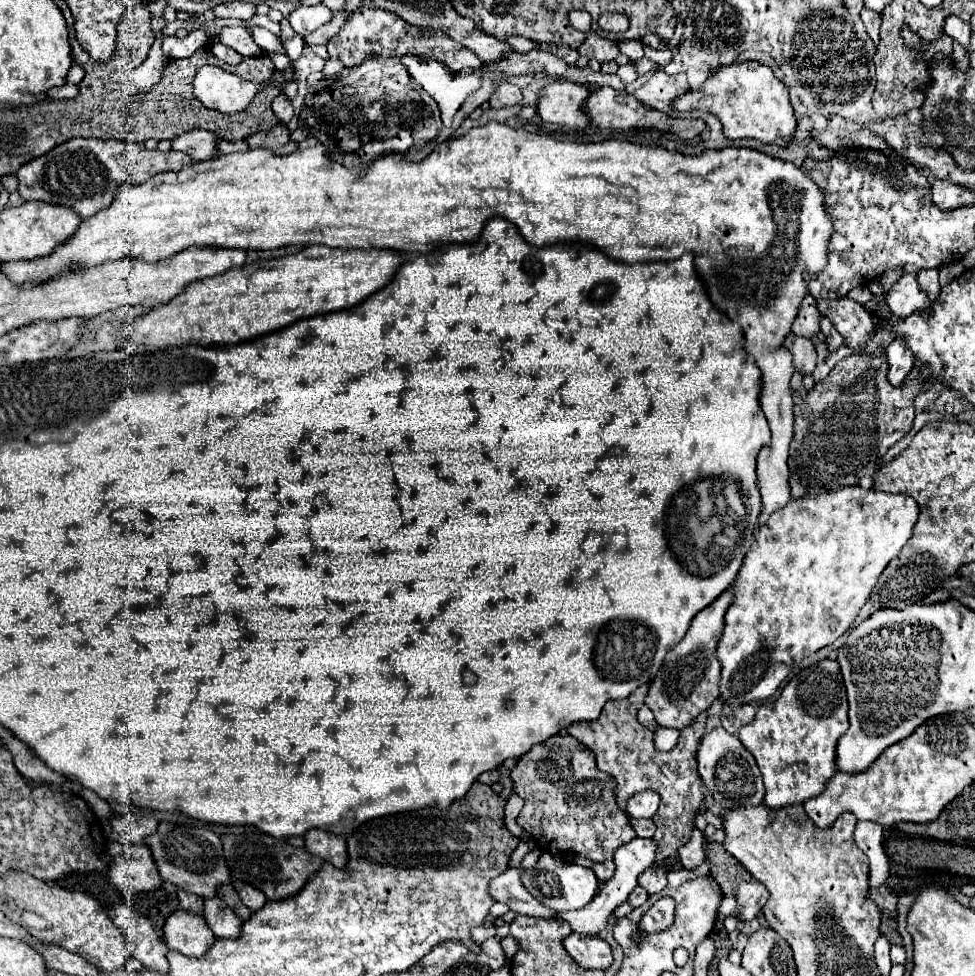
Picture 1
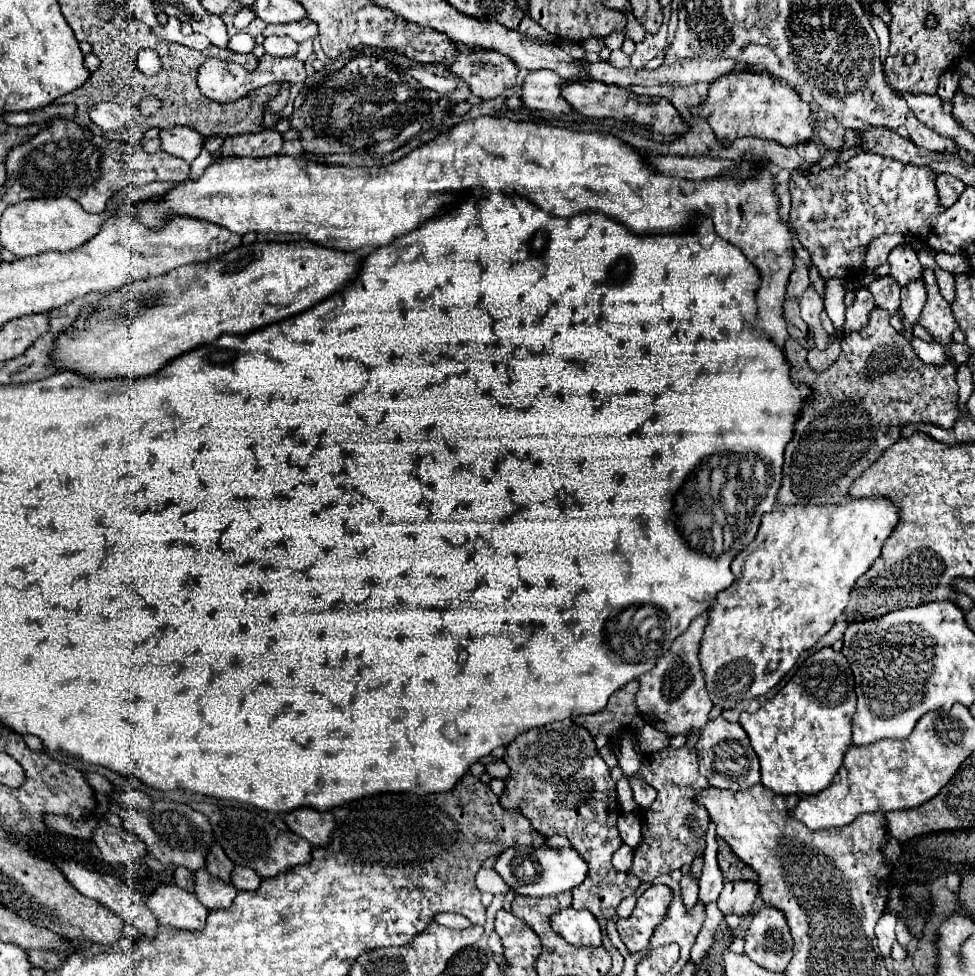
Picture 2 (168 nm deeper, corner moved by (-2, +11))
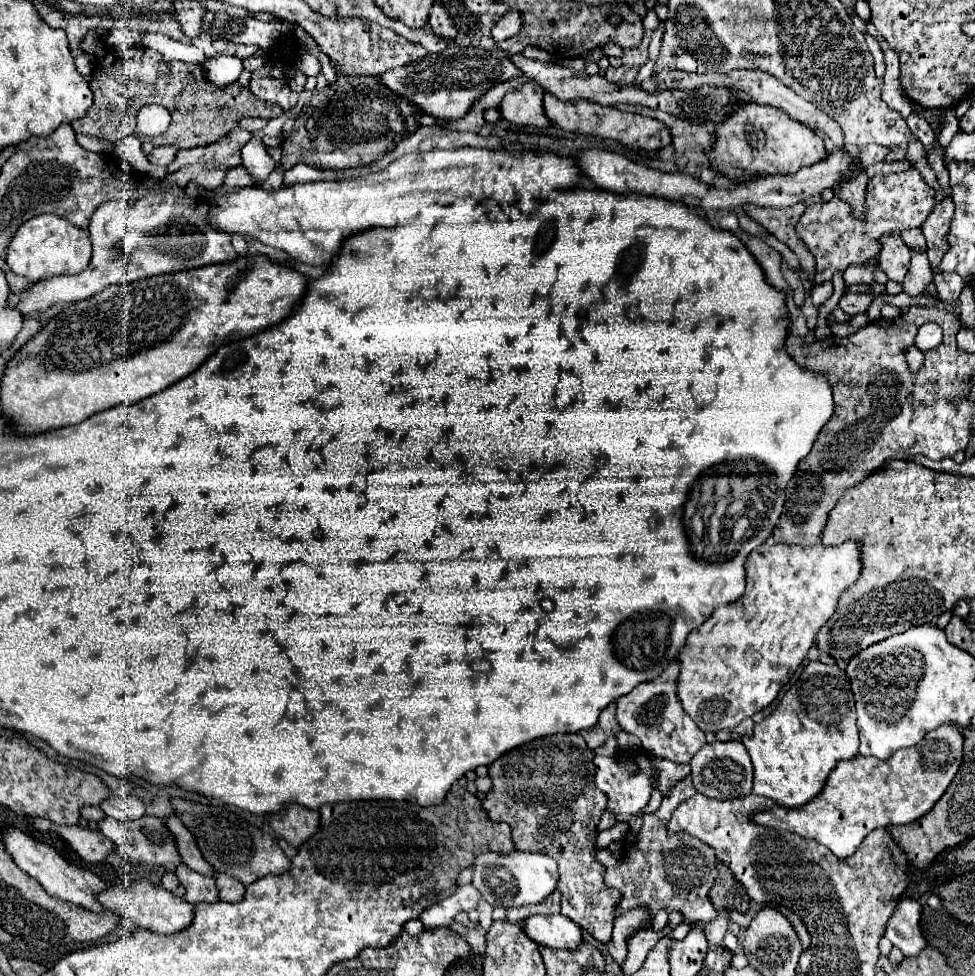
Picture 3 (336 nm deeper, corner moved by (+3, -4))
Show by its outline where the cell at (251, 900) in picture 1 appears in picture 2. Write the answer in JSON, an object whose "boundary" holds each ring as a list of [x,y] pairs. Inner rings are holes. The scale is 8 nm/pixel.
{"boundary":[[[236,866],[232,872],[232,884],[238,890],[258,890],[260,882],[262,882],[262,878],[256,876],[256,872],[252,872],[252,868]]]}

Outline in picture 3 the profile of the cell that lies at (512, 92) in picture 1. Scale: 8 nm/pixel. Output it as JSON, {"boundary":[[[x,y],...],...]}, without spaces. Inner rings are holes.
{"boundary":[[[449,45],[439,53],[427,53],[427,57],[407,65],[375,75],[395,95],[411,101],[423,113],[435,119],[459,119],[463,117],[475,99],[479,99],[487,89],[497,83],[509,81],[519,75],[519,69],[513,65],[509,55],[501,49],[479,49],[479,47],[459,47]]]}

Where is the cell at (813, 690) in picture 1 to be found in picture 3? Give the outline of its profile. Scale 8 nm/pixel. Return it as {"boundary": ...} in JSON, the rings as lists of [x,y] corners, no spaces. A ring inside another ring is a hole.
{"boundary":[[[821,661],[807,663],[799,679],[789,687],[775,711],[769,717],[765,717],[765,721],[755,725],[751,737],[741,739],[755,769],[753,793],[769,797],[783,807],[803,807],[805,803],[809,803],[811,797],[817,797],[821,793],[827,775],[839,761],[847,761],[859,755],[859,737],[855,721],[855,699],[845,671],[837,665],[825,665]]]}

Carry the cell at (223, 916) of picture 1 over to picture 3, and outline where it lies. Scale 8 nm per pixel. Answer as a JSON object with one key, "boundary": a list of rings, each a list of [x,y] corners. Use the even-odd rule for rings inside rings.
{"boundary":[[[179,865],[173,869],[175,875],[179,877],[181,885],[185,887],[185,899],[191,903],[191,905],[197,905],[197,903],[215,903],[219,901],[219,895],[217,895],[217,887],[215,887],[215,879],[213,877],[207,877],[207,875],[201,875],[201,873],[195,873],[191,871],[187,865]]]}

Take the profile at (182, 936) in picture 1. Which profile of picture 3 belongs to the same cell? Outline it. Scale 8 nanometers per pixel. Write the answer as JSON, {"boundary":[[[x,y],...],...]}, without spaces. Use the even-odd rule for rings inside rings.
{"boundary":[[[137,879],[129,885],[115,885],[115,887],[107,887],[107,891],[99,893],[99,903],[103,903],[105,909],[117,911],[123,917],[129,917],[135,925],[161,933],[161,935],[169,935],[169,933],[179,933],[185,927],[189,927],[191,919],[193,919],[193,905],[187,903],[185,899],[175,897],[171,891],[153,885],[145,879]]]}

